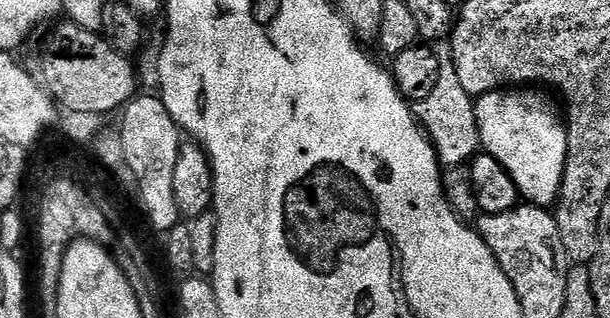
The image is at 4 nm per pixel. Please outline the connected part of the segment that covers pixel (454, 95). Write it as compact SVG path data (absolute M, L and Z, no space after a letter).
M437 42L434 47L439 61L438 82L429 98L413 102L412 115L420 123L429 141L435 147L436 157L443 168L467 164L481 148L478 131L475 100L459 82L455 70L452 49L445 42Z

